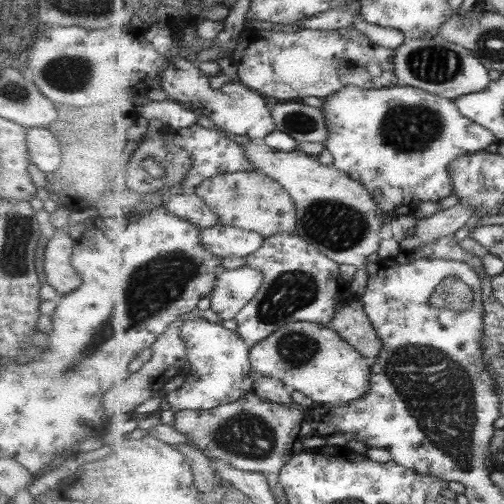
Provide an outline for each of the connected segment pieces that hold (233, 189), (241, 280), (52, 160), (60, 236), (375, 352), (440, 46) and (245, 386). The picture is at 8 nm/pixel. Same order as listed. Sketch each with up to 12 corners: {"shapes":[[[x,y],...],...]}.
{"shapes":[[[263,171],[228,172],[195,190],[222,225],[296,232],[298,208]],[[249,265],[221,270],[211,310],[233,320],[255,298],[263,273]],[[47,128],[25,129],[31,164],[44,173],[61,161],[58,139]],[[55,230],[43,252],[45,284],[59,296],[75,290],[73,240]],[[362,300],[337,311],[328,326],[367,358],[376,360],[383,340]],[[445,40],[395,48],[400,86],[456,99],[492,82],[477,54]],[[182,324],[190,370],[173,412],[211,411],[253,392],[260,373],[237,331]]]}

